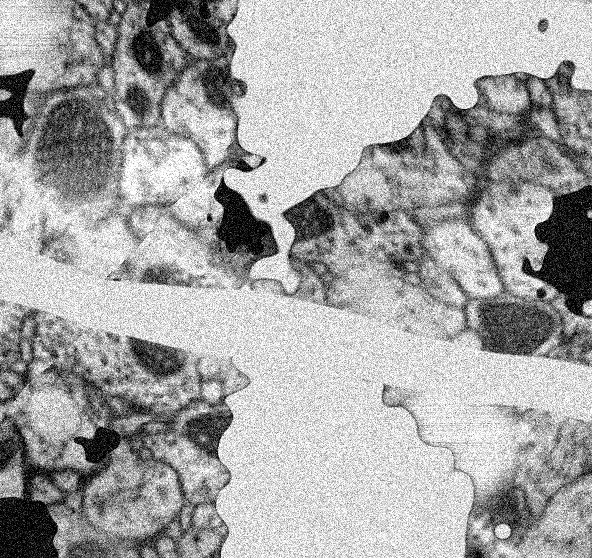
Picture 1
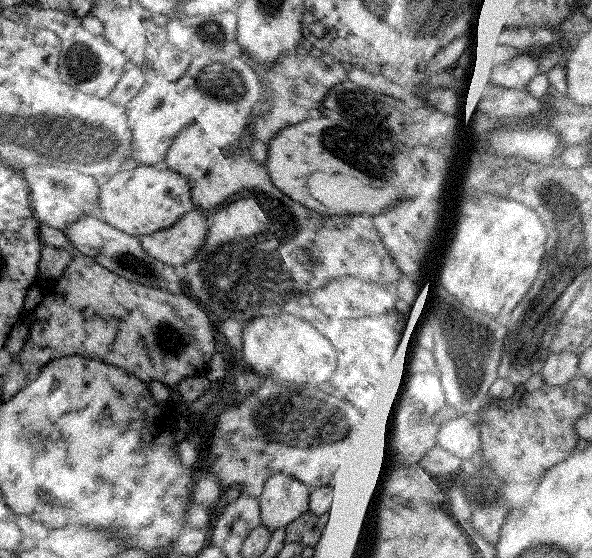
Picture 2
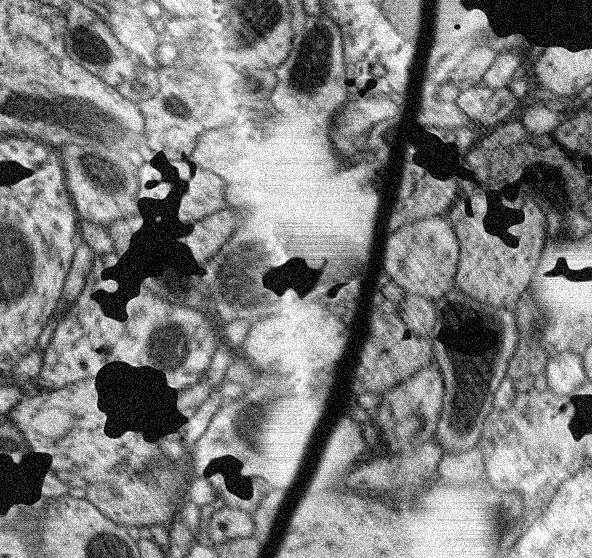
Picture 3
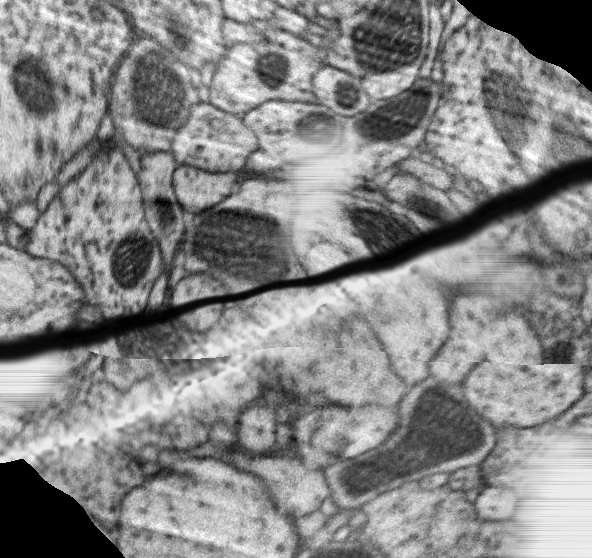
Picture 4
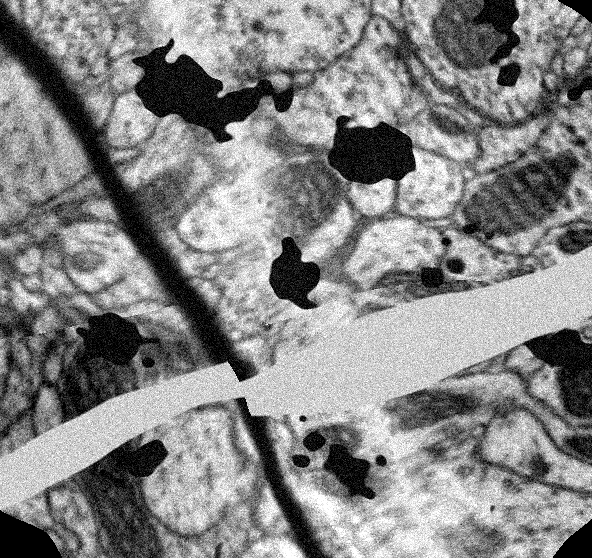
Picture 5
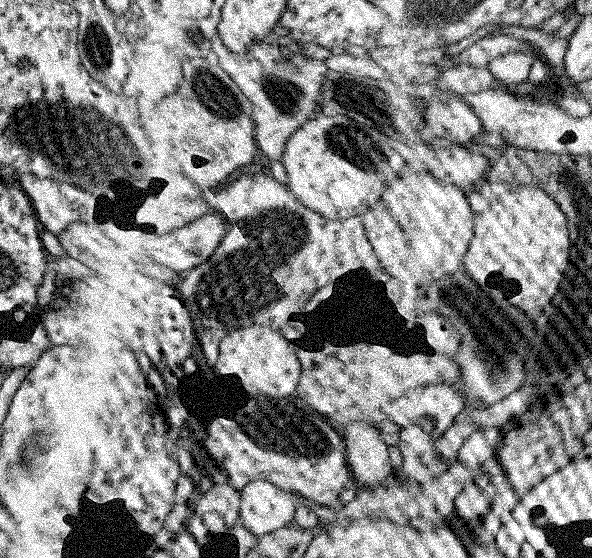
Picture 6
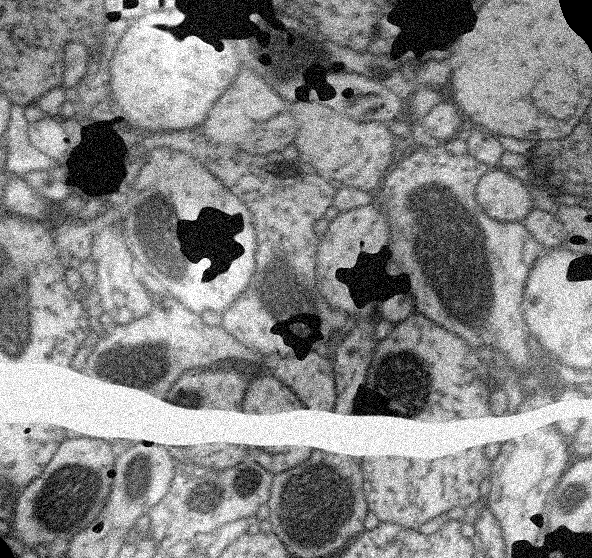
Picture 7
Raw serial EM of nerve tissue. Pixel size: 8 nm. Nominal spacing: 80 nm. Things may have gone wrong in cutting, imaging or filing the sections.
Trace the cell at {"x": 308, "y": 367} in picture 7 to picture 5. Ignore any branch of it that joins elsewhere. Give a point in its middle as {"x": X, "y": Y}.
{"x": 372, "y": 190}

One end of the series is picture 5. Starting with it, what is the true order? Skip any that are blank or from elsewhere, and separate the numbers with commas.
5, 6, 2, 3, 4, 1, 7

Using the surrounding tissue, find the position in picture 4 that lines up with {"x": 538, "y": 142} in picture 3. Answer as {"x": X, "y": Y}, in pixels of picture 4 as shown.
{"x": 587, "y": 318}

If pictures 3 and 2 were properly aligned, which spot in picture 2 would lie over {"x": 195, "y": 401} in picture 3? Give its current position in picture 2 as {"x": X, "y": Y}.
{"x": 199, "y": 398}

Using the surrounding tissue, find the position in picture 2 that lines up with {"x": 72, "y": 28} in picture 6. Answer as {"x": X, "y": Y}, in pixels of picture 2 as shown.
{"x": 50, "y": 54}

